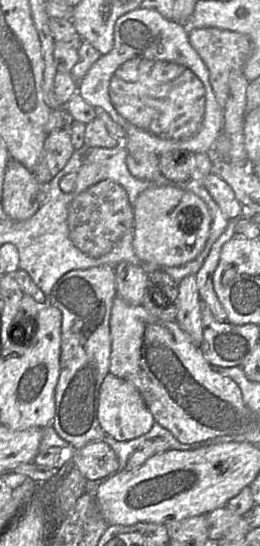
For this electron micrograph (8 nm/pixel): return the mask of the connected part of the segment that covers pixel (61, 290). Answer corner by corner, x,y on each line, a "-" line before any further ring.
104,265
66,273
53,286
48,297
48,303
62,314
60,375
54,395
53,428
75,450
91,442
104,442
106,436
97,418
97,408
101,384
110,371
110,317
116,292
115,268

